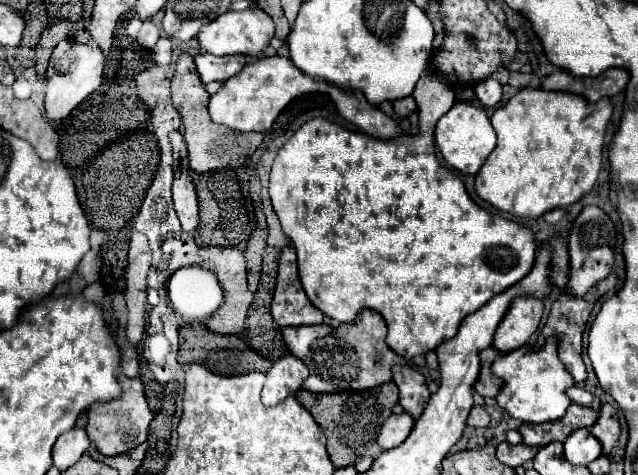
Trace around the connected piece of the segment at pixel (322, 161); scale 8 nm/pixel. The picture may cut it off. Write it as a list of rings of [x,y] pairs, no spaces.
[[[428,65],[424,69],[420,81],[416,83],[412,97],[416,99],[418,111],[420,111],[420,133],[418,135],[406,135],[406,137],[394,139],[394,141],[380,141],[380,139],[372,139],[370,135],[364,135],[360,131],[350,131],[344,127],[334,129],[334,123],[330,123],[324,117],[316,117],[316,119],[306,121],[284,143],[284,147],[278,151],[278,157],[274,159],[272,173],[270,173],[270,199],[272,199],[278,219],[282,223],[284,233],[292,239],[294,249],[298,253],[298,276],[308,299],[314,303],[316,309],[320,309],[322,313],[326,313],[328,317],[332,317],[340,323],[350,323],[356,317],[356,313],[362,309],[378,311],[388,325],[386,343],[390,345],[390,349],[394,353],[398,353],[404,359],[412,359],[416,355],[426,355],[426,353],[434,351],[440,343],[452,339],[458,333],[460,321],[466,315],[474,313],[486,301],[490,301],[494,295],[516,285],[520,279],[524,279],[530,273],[530,269],[534,265],[534,253],[536,253],[536,239],[534,239],[534,233],[530,227],[524,227],[516,221],[508,221],[498,215],[490,215],[484,209],[480,209],[466,193],[464,183],[454,173],[450,173],[446,167],[442,167],[438,163],[438,159],[434,155],[434,137],[432,135],[434,135],[434,127],[436,127],[438,119],[444,113],[448,113],[456,101],[450,85],[446,85],[446,81],[442,81],[442,77],[438,77],[438,73],[434,73]]]

